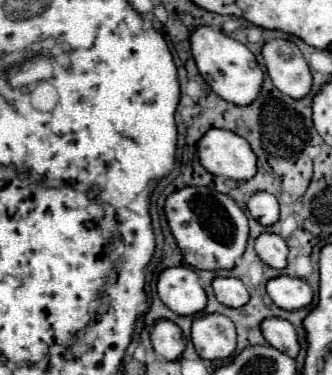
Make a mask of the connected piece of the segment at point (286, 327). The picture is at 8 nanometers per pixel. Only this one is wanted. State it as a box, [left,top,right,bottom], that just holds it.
[262,318,300,358]

